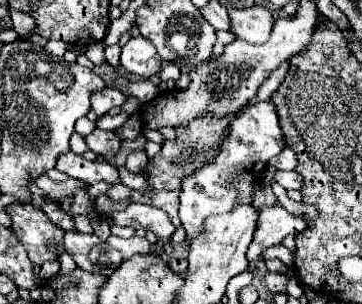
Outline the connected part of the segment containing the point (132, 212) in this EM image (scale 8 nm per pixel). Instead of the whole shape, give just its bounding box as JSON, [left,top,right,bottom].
[107,203,175,239]

